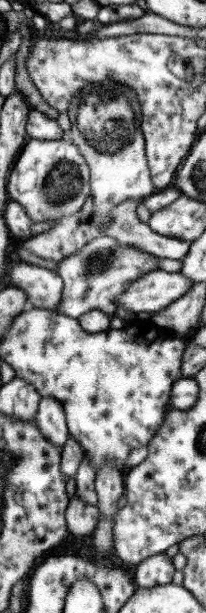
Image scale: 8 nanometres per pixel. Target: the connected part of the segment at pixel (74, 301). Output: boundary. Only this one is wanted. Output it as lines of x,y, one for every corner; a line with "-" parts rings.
111,236
91,238
75,253
56,262
53,269
62,279
61,300
53,313
79,318
89,311
108,312
115,298
140,275
158,269
158,257
129,246
120,246

